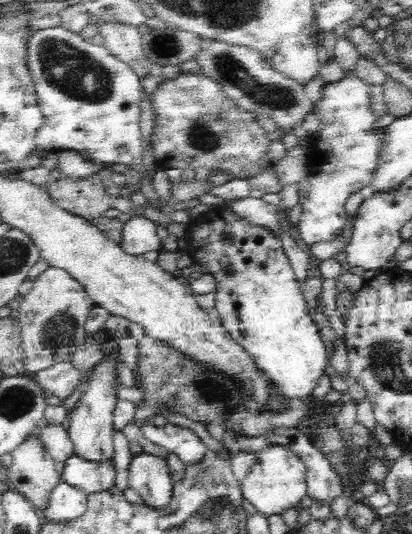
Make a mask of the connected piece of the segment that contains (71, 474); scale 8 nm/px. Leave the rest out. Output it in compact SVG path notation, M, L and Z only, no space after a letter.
M73 454L65 463L61 481L83 490L88 496L109 491L117 483L115 459L95 463Z

